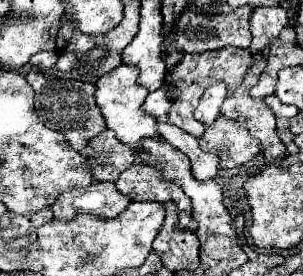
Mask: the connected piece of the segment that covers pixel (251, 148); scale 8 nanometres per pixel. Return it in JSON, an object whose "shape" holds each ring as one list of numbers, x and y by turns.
{"shape":[[219,116,211,126,205,128,201,148,221,158,219,168,235,168,249,162,261,152,261,144,241,126,225,116]]}

